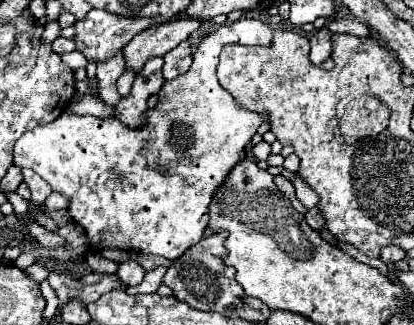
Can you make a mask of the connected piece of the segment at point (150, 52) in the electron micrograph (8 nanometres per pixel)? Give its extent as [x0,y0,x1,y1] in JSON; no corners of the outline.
[123,17,203,73]

